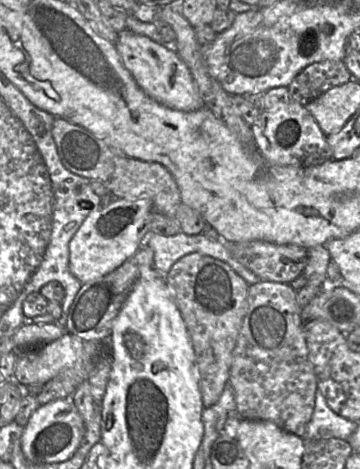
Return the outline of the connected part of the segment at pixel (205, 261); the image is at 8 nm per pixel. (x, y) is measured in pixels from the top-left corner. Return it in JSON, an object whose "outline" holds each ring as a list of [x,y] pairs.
{"outline":[[[200,253],[178,259],[166,275],[194,349],[204,408],[214,405],[229,381],[233,350],[247,311],[249,284],[226,262]]]}

